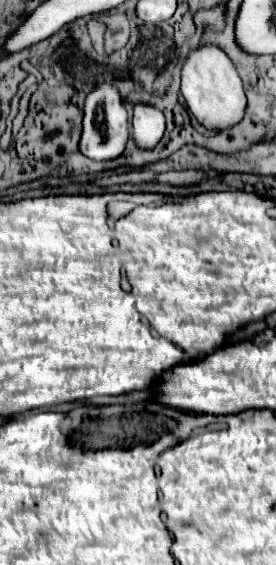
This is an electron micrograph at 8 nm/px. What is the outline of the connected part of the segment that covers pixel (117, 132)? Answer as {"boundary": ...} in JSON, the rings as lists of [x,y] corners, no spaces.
{"boundary":[[[98,84],[88,92],[84,100],[84,120],[82,120],[82,140],[80,150],[92,160],[112,160],[124,152],[128,140],[128,112],[124,108],[122,96],[112,84]]]}

